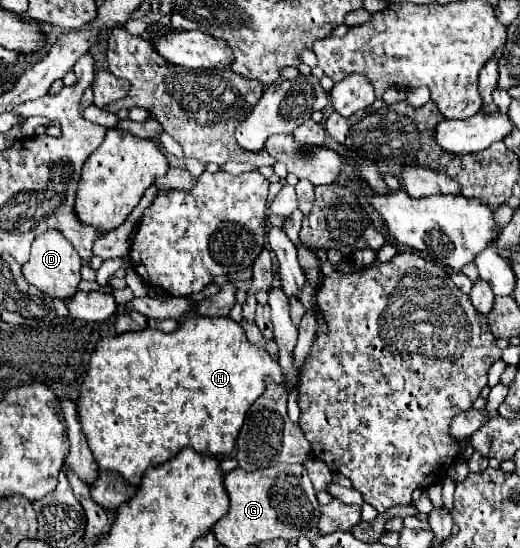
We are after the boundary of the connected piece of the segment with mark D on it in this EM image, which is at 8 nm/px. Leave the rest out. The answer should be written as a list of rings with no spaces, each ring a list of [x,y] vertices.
[[[47,231],[45,235],[39,235],[39,239],[33,241],[31,257],[23,265],[23,275],[39,291],[47,293],[53,299],[65,301],[77,293],[77,285],[81,281],[79,269],[81,269],[81,257],[73,251],[69,241],[59,231]]]

